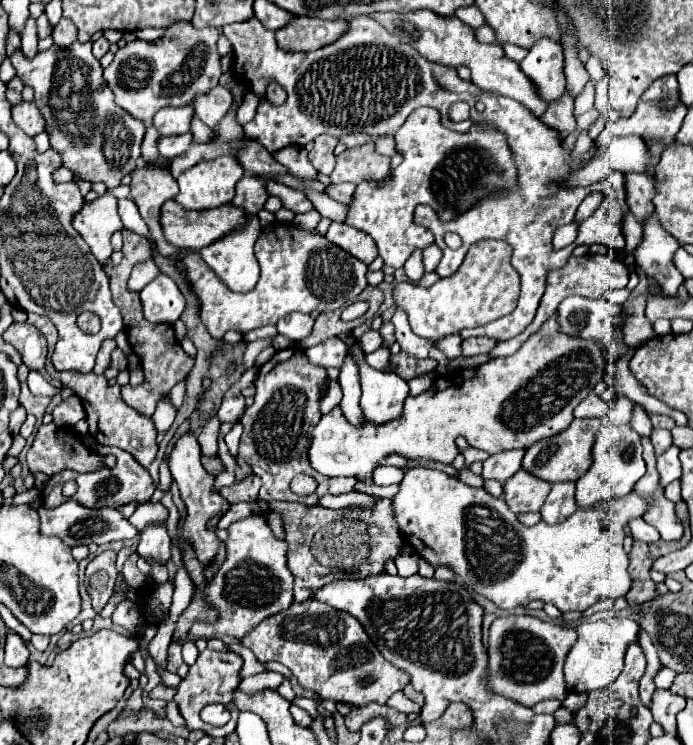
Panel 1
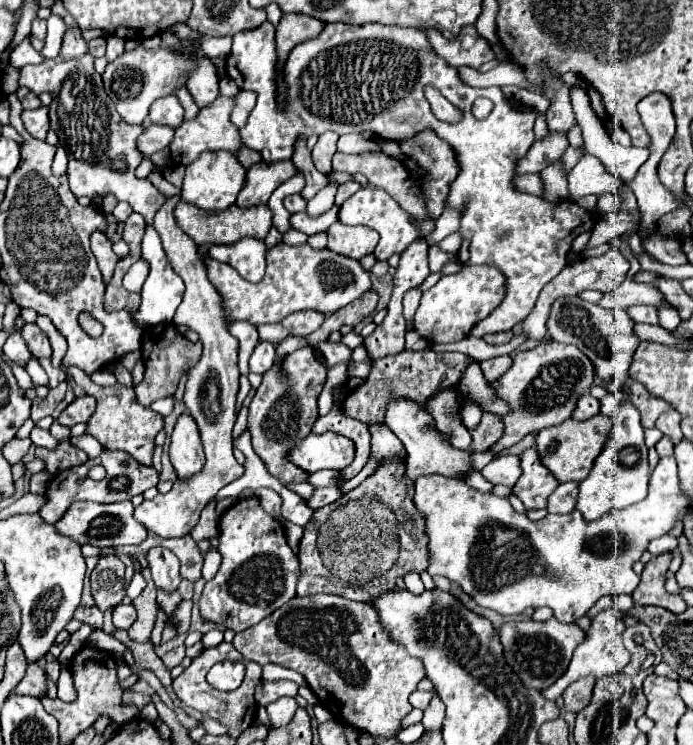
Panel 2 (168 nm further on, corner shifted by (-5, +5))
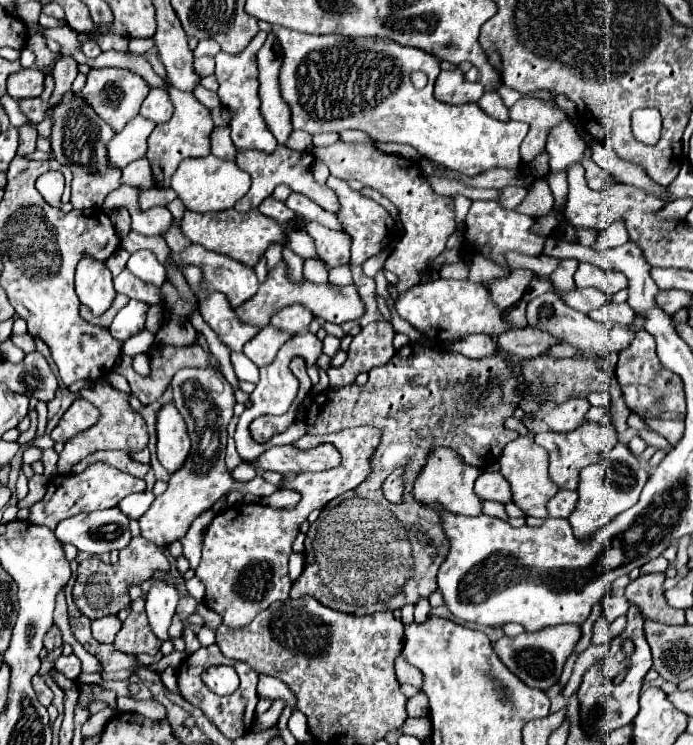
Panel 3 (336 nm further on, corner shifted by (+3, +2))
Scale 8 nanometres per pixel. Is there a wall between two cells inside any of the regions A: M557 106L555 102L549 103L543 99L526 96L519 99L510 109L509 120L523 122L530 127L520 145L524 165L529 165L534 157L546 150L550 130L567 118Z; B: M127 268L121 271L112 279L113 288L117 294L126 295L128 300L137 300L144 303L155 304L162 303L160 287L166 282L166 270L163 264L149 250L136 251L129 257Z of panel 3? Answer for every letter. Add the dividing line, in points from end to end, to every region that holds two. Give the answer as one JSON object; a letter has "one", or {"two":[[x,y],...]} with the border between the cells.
{"A":"one","B":{"two":[[127,268],[134,275],[159,288]]}}

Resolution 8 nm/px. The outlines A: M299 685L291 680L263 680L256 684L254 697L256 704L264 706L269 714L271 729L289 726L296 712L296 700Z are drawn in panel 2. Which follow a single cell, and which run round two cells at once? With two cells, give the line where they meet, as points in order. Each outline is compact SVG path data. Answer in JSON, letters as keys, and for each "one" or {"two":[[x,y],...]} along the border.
{"A":{"two":[[294,697],[278,697],[269,701],[264,706]]}}

